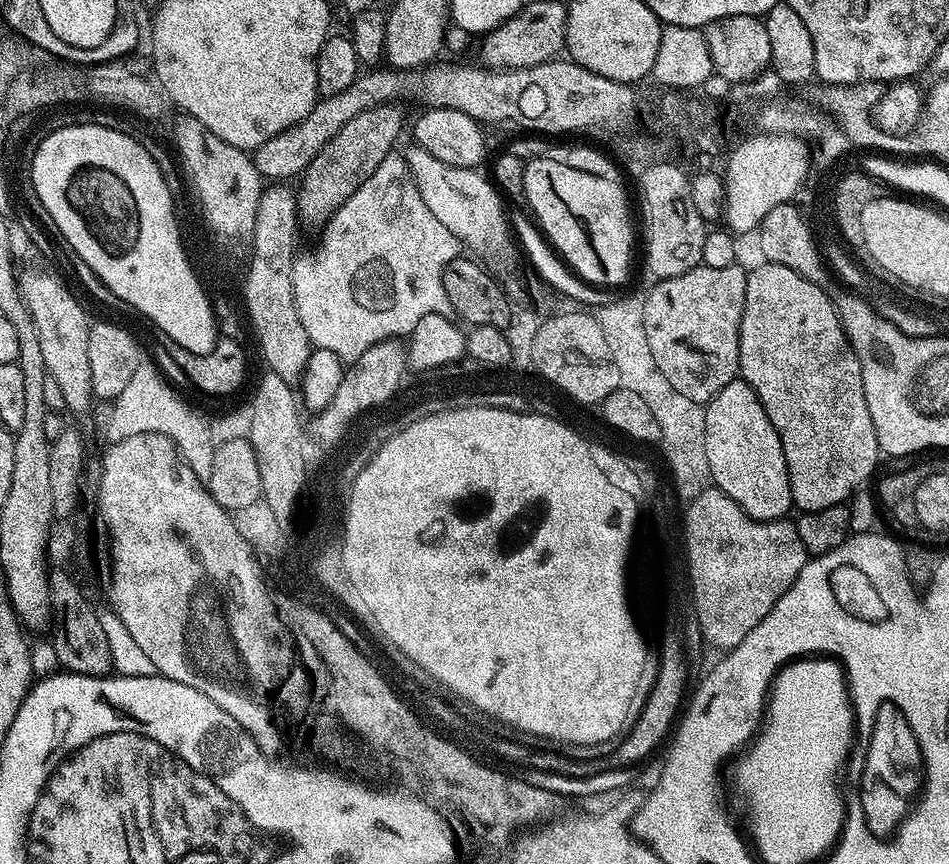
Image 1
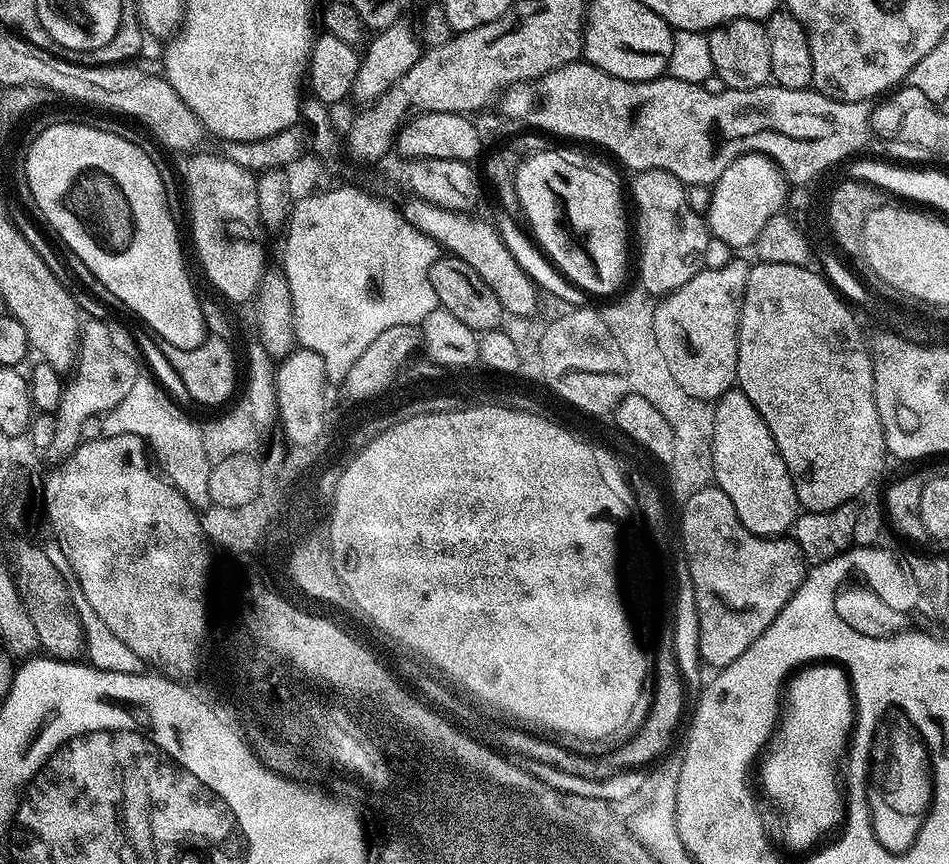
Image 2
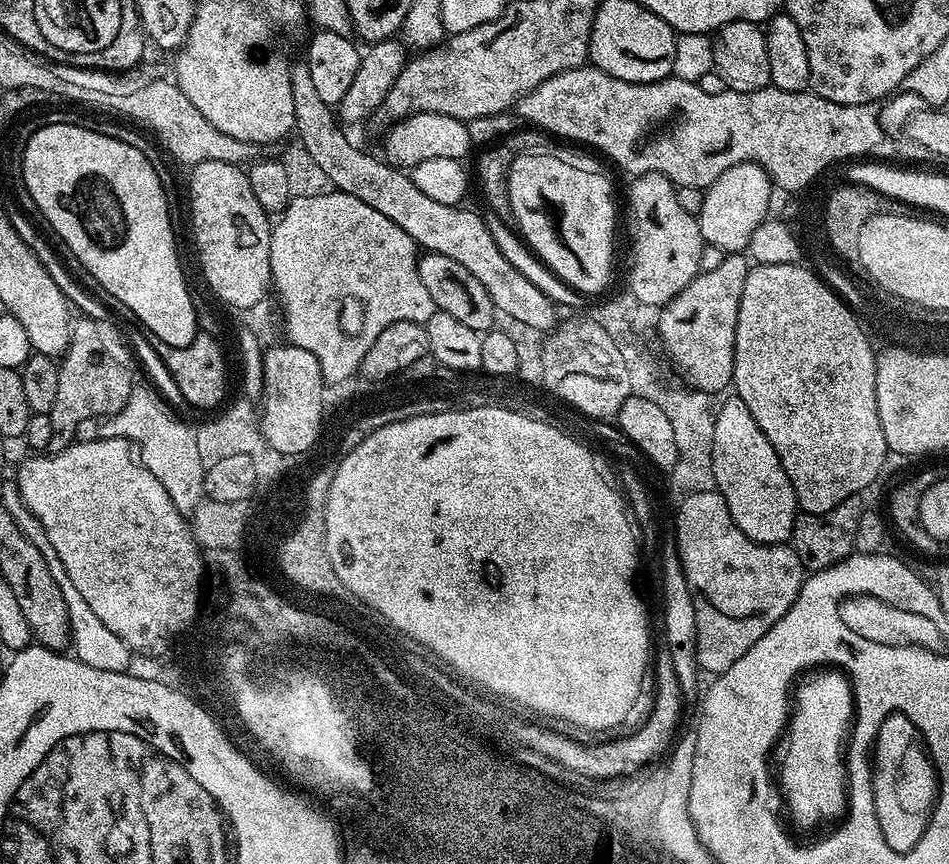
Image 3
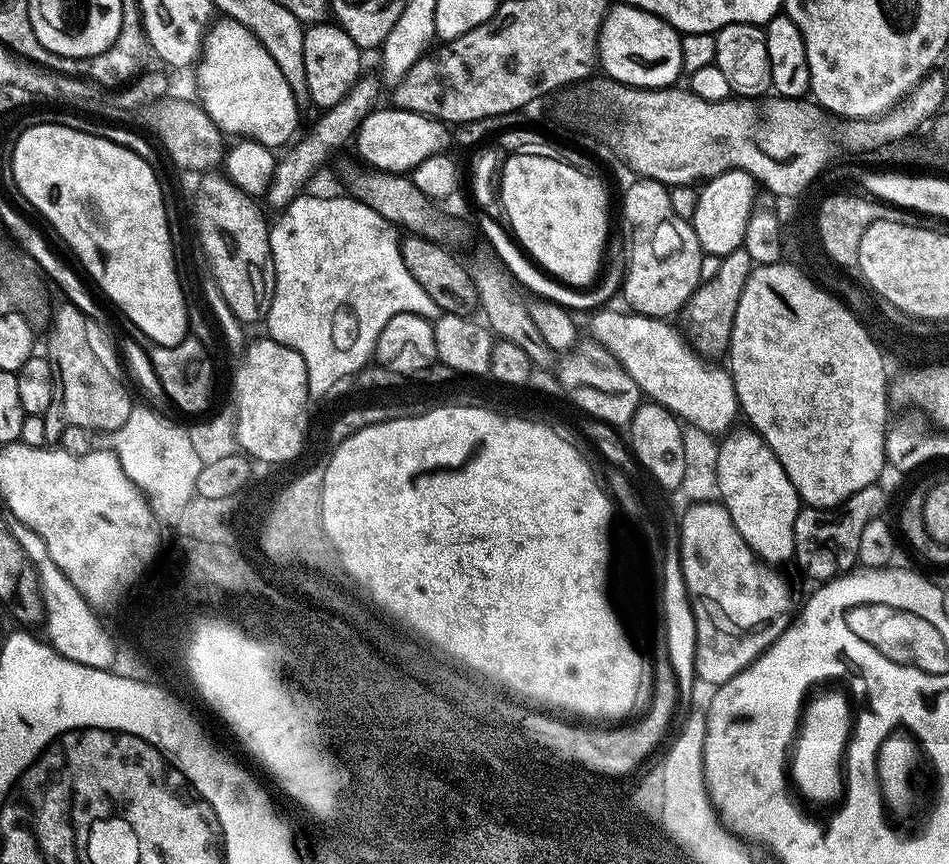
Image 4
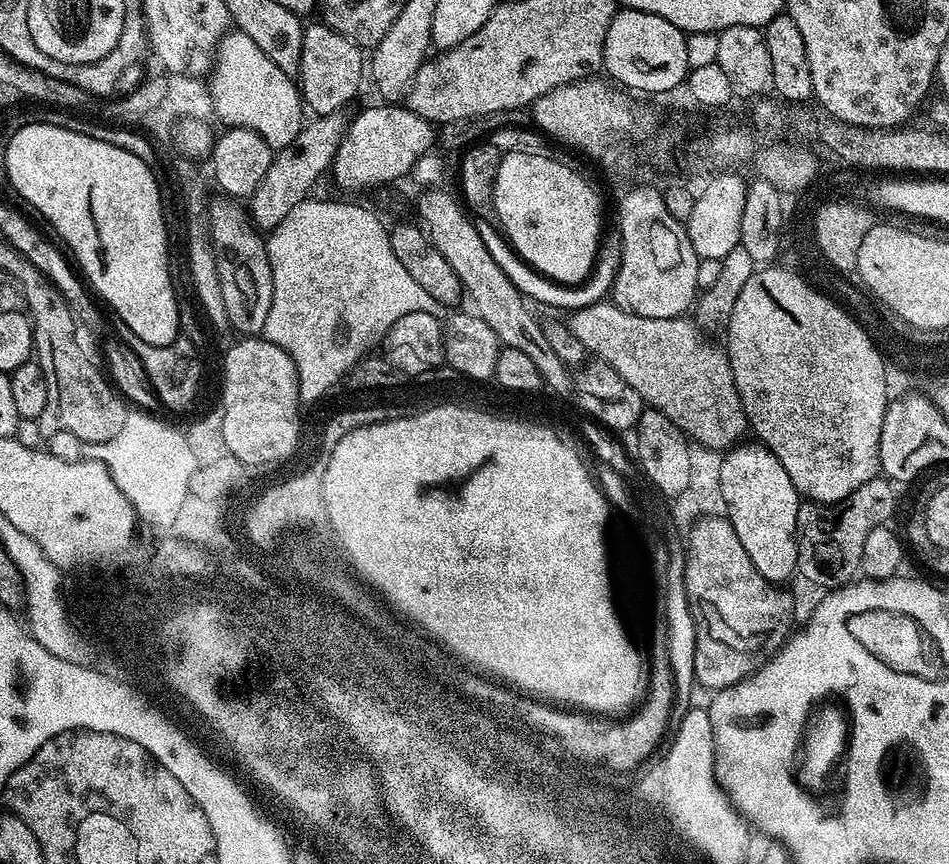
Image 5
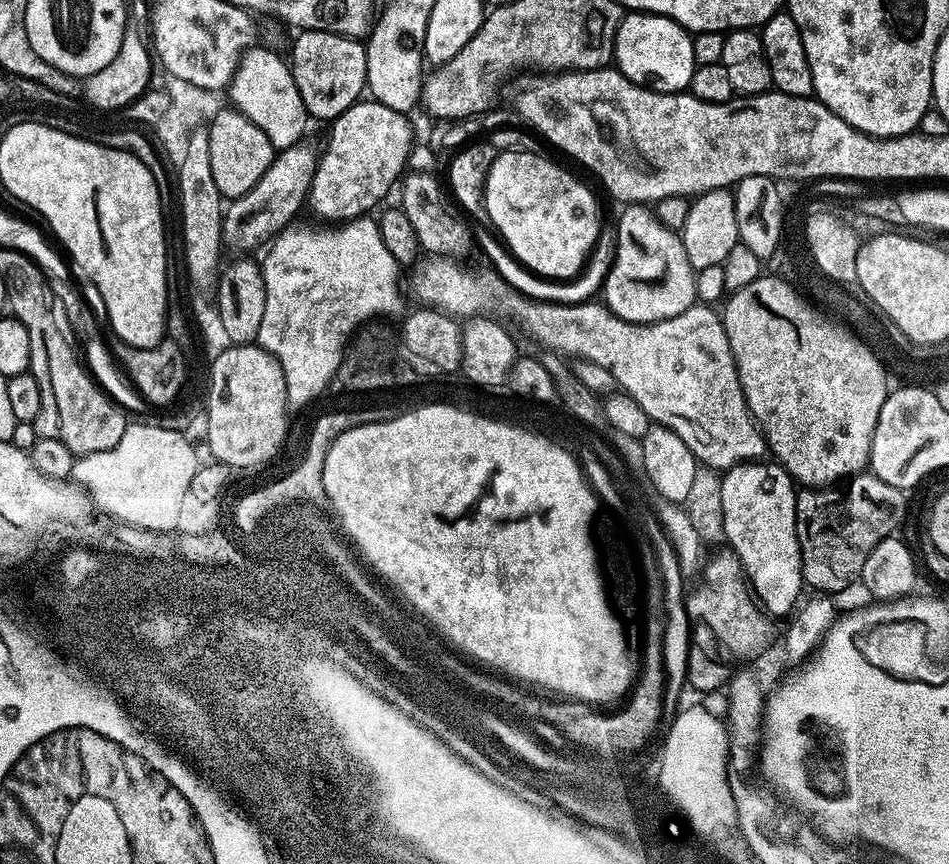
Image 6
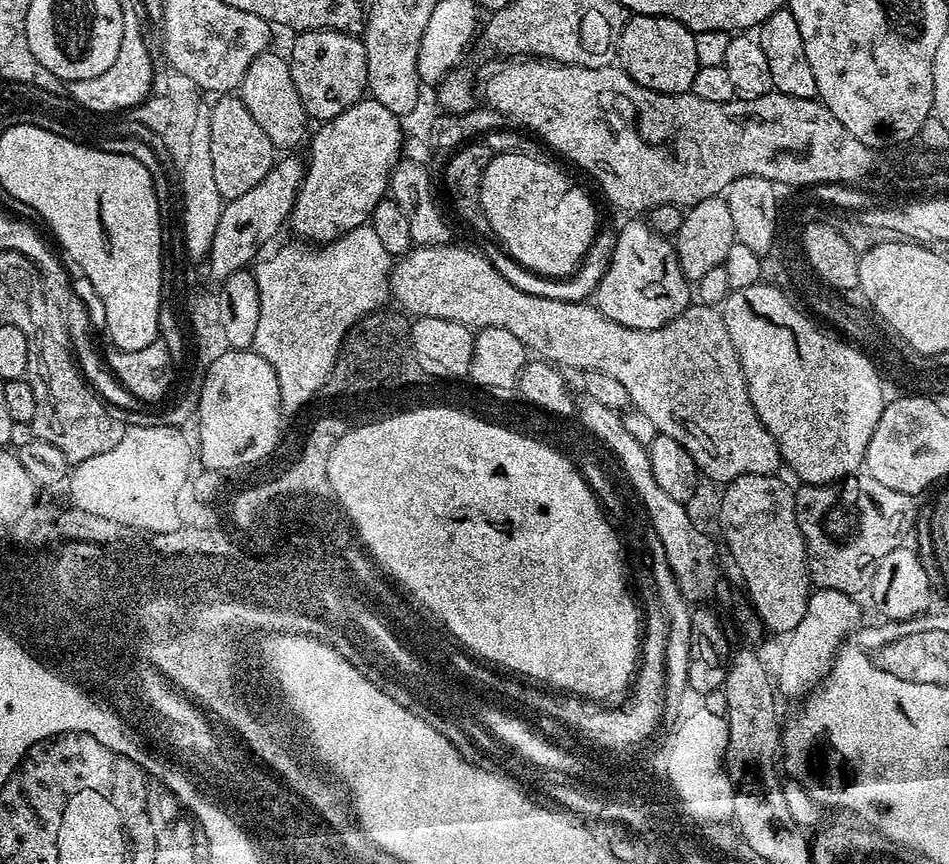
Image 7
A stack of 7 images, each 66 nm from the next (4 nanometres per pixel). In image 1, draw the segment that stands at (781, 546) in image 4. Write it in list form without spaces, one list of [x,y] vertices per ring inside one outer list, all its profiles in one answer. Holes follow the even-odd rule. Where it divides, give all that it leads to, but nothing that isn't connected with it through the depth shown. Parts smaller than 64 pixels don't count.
[[[743,378],[731,380],[729,384],[722,386],[722,390],[718,390],[718,394],[714,394],[712,400],[708,401],[704,413],[706,414],[706,457],[709,463],[711,483],[724,491],[730,498],[734,498],[734,502],[738,502],[740,509],[752,520],[785,519],[789,515],[788,511],[793,511],[794,508],[792,491],[790,490],[790,478],[788,477],[788,467],[786,466],[786,454],[782,450],[782,442],[778,438],[778,430],[774,430],[774,426],[762,406],[762,402],[758,402],[758,394],[754,394],[752,387]]]

